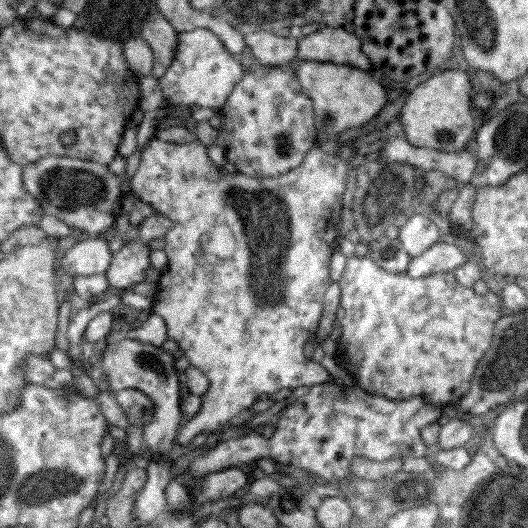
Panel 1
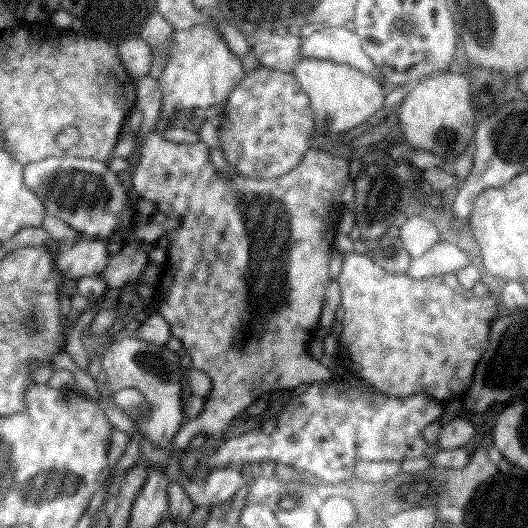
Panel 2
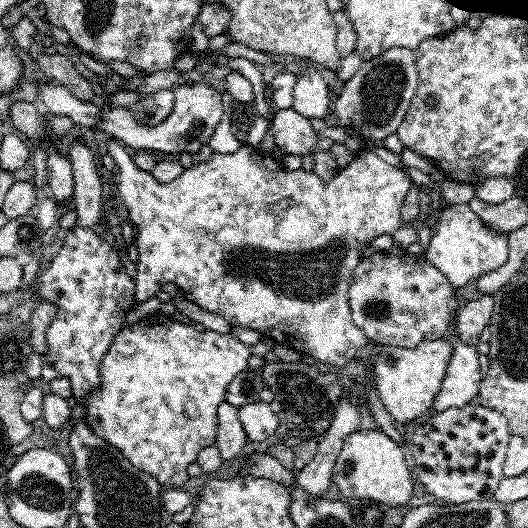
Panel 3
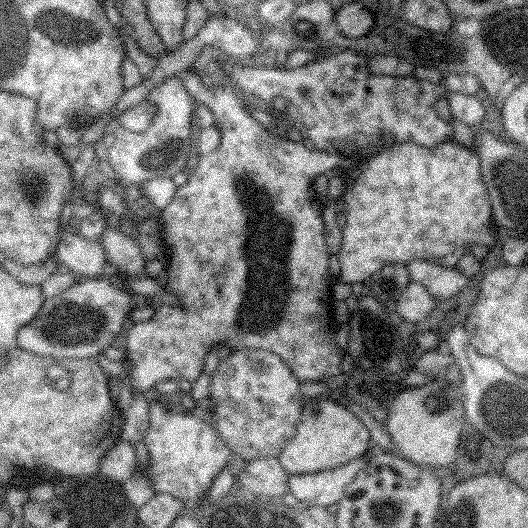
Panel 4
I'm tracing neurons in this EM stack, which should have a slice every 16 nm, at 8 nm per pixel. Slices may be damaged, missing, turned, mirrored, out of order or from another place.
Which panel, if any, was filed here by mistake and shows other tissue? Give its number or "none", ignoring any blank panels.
none

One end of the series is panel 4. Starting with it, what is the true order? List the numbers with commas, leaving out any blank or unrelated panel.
4, 2, 1, 3

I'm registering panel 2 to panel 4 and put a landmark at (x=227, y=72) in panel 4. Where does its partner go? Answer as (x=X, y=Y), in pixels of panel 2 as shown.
(x=215, y=453)

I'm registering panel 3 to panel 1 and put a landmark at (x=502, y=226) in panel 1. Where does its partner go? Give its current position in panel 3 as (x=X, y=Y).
(x=247, y=504)

